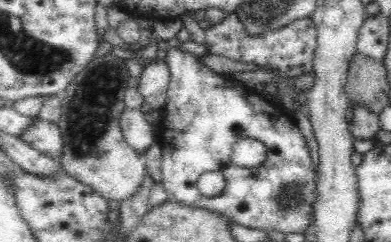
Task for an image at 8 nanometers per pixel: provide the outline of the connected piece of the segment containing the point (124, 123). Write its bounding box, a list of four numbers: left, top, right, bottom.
[119,107,155,155]

